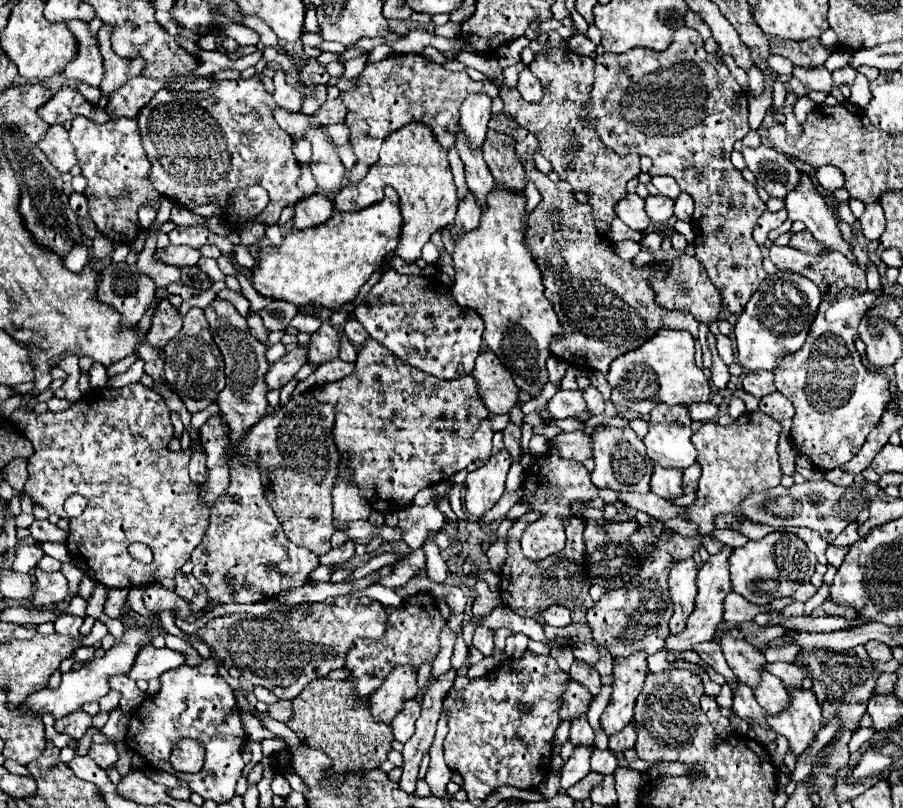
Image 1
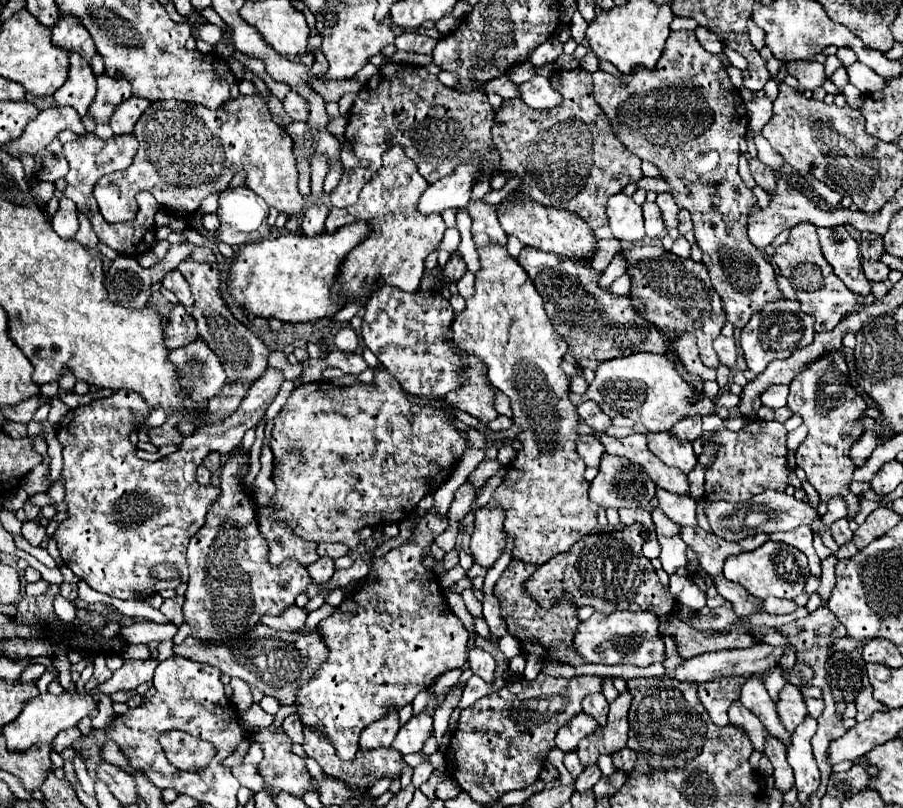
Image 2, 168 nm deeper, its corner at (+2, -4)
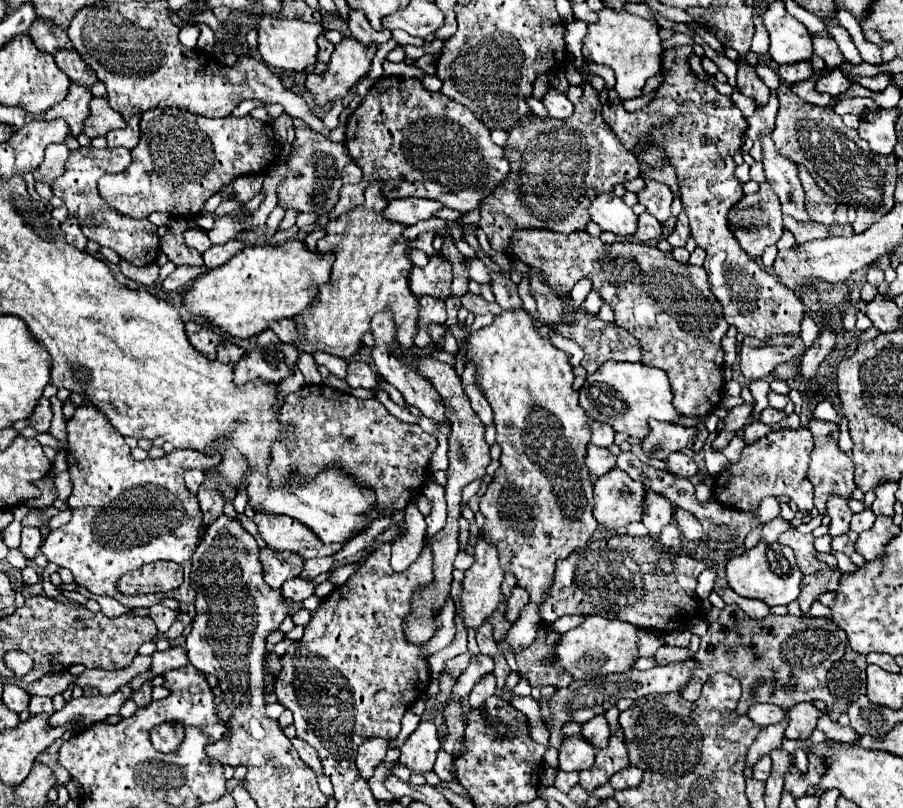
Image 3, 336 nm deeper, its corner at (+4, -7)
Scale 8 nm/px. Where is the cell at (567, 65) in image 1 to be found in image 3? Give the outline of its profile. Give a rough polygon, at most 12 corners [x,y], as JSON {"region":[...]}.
{"region":[[590,84],[566,120],[524,120],[478,226],[584,230],[600,192],[640,176]]}

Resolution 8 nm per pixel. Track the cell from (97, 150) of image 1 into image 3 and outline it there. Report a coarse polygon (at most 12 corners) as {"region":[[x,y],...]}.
{"region":[[126,148],[70,152],[50,188],[88,240],[142,268],[160,240],[148,218],[118,214],[98,178],[124,172]]}

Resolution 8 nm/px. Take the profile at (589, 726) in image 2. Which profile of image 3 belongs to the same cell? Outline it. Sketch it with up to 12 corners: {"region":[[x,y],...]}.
{"region":[[584,736],[564,738],[560,770],[592,768],[594,748]]}

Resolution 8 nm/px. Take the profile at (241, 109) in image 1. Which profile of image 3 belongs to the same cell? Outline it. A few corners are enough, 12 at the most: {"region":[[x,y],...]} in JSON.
{"region":[[142,114],[100,196],[138,220],[198,216],[282,148],[252,116]]}

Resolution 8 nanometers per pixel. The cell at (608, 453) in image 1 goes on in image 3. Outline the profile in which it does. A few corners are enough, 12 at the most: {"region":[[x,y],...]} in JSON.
{"region":[[614,468],[594,484],[608,530],[640,522],[644,484]]}

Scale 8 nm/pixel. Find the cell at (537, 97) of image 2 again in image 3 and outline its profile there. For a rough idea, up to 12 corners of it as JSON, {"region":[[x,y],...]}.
{"region":[[556,88],[542,104],[552,118],[572,116],[570,100]]}

